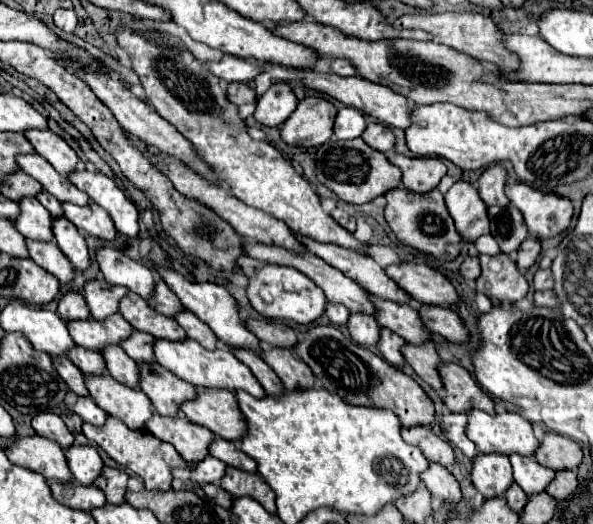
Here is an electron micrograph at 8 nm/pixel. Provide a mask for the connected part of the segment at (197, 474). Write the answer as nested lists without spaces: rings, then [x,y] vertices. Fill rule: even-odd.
[[[207,458],[205,462],[199,464],[189,464],[185,470],[175,470],[175,478],[179,480],[191,480],[197,484],[217,484],[225,476],[227,464],[217,460],[217,458]]]

